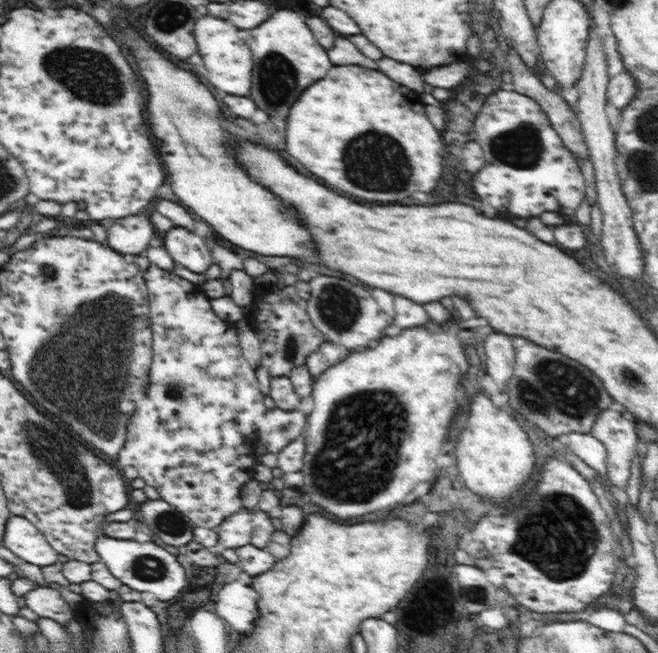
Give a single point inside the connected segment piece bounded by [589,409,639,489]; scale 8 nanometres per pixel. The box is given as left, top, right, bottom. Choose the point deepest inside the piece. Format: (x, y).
(617, 434)

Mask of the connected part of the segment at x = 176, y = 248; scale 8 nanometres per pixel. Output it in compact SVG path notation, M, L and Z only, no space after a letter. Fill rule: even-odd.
M176 226L168 230L163 241L163 247L170 253L175 264L196 274L205 273L213 263L210 242L184 227Z

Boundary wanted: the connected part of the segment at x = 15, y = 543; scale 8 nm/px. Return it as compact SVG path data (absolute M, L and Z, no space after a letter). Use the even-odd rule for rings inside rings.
M11 514L5 526L3 546L24 562L39 567L52 566L58 562L58 552L36 526L22 516Z

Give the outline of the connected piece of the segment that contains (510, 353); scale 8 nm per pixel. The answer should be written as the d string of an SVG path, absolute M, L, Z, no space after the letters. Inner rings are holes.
M491 333L484 339L486 374L506 392L506 384L513 373L515 350L507 334Z

